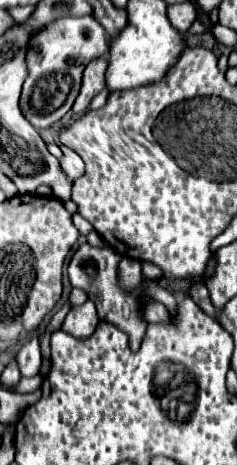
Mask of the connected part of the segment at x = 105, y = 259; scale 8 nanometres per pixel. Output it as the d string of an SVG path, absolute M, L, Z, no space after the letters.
M81 245L73 257L71 263L67 267L67 275L69 275L69 283L71 287L81 287L89 293L89 297L95 301L97 305L97 313L101 319L117 325L119 329L125 329L125 333L129 335L131 347L133 351L139 349L141 339L145 335L145 321L139 317L139 309L141 309L141 299L139 293L145 293L143 289L139 289L135 295L127 295L119 289L117 285L117 265L119 265L119 255L115 255L115 251L111 247L91 247L91 245Z

